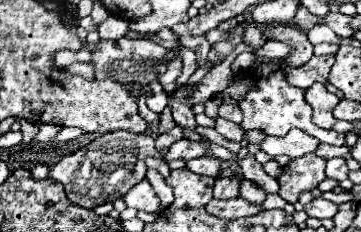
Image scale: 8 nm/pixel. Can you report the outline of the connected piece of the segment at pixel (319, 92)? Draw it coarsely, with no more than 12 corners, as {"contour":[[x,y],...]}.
{"contour":[[317,82],[306,90],[314,124],[330,130],[338,96]]}

